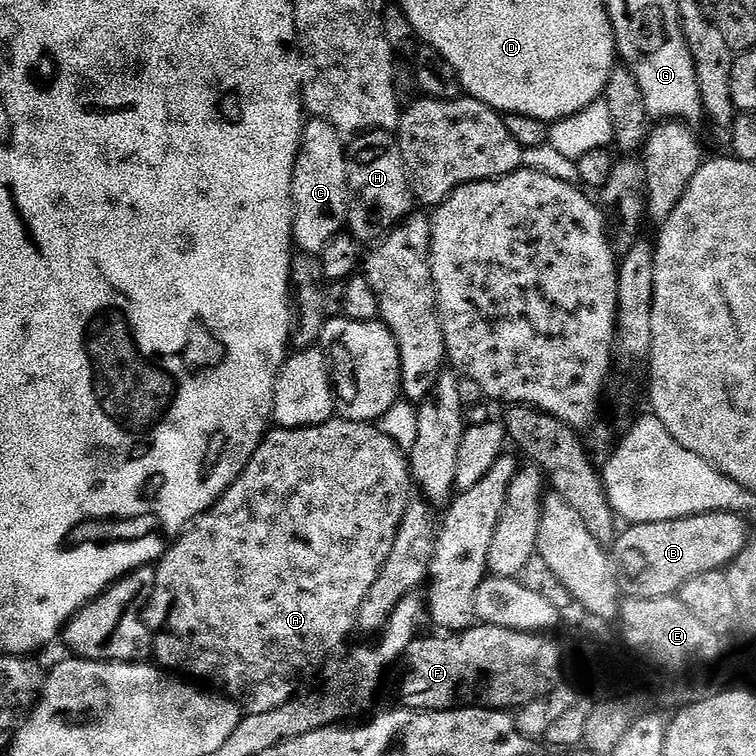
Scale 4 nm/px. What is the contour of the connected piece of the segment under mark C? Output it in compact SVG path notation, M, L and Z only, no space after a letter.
M309 119L300 139L300 149L292 175L292 239L301 253L319 254L334 237L345 231L350 207L348 162L345 141L336 128L325 120Z

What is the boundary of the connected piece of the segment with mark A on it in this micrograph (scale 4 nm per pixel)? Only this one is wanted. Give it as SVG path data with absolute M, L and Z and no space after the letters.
M333 418L309 428L277 427L269 431L258 450L254 450L246 470L242 470L242 474L226 489L216 505L196 517L169 543L172 544L169 548L167 545L166 551L155 565L154 594L144 607L144 625L152 634L151 655L154 660L156 656L155 663L161 669L171 670L181 677L191 678L193 681L205 680L206 683L213 684L208 685L213 689L221 688L216 690L228 692L224 693L227 699L245 713L266 714L270 710L278 710L278 706L297 695L296 683L299 682L300 675L307 668L314 667L319 660L326 659L351 634L352 628L354 632L357 627L356 616L360 613L362 602L366 602L366 594L370 594L374 578L378 578L386 558L390 558L390 549L394 547L398 526L413 495L411 492L414 492L414 481L409 457L385 432L381 432L379 427L371 423Z

